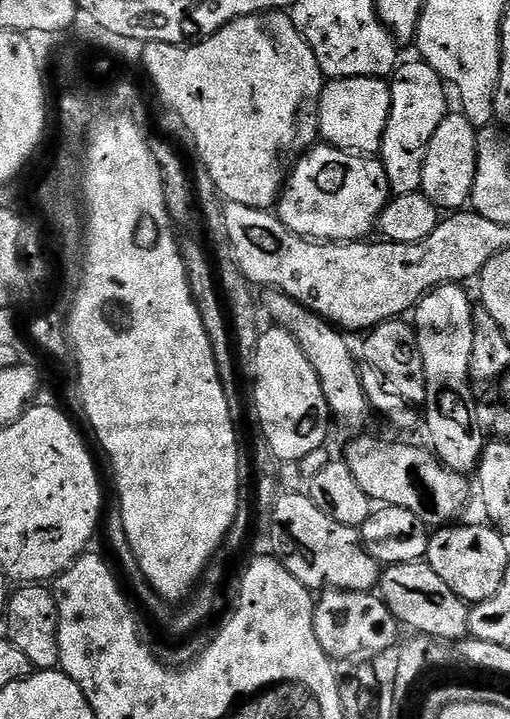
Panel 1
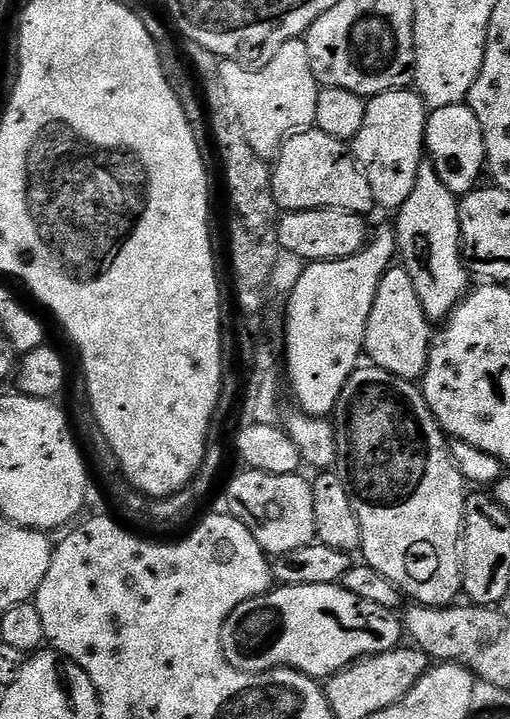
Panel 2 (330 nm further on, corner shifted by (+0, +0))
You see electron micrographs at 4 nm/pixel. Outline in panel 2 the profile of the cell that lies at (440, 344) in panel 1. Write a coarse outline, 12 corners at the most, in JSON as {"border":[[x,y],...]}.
{"border":[[431,160],[395,213],[396,247],[429,321],[468,295],[460,201]]}

